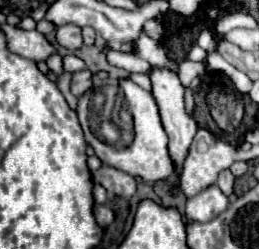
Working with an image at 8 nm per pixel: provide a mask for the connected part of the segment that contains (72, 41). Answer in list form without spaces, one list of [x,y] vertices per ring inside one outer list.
[[[62,24],[56,28],[56,40],[60,46],[68,50],[76,50],[82,46],[82,30],[74,24]]]

